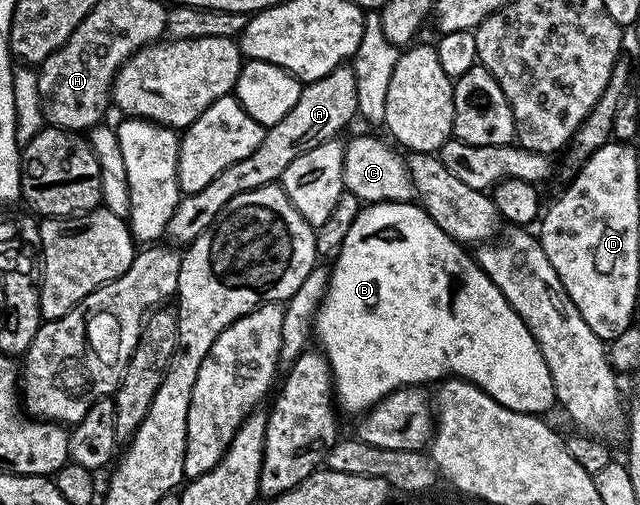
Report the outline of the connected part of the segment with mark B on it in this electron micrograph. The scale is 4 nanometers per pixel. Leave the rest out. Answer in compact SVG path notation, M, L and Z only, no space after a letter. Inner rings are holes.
M417 201L372 202L363 205L356 220L352 220L352 228L348 228L348 236L344 236L342 247L338 249L330 266L330 283L318 309L318 317L314 319L313 328L316 342L319 342L317 345L330 362L330 377L334 379L336 402L341 409L343 406L348 413L358 416L369 410L381 398L388 396L393 390L399 390L402 386L422 386L427 384L426 382L434 381L437 383L451 376L470 382L473 386L479 386L488 396L492 396L492 400L496 400L504 408L521 414L542 416L550 405L552 407L555 405L552 376L548 372L548 364L544 364L544 356L532 332L528 332L524 320L520 320L520 316L510 307L508 300L504 300L500 288L496 288L496 284L488 280L488 276L478 266L477 257L466 250L469 249L452 236L448 236L444 228L440 228L440 224L436 224L436 220L432 220L432 216L428 216L428 212L423 210Z

